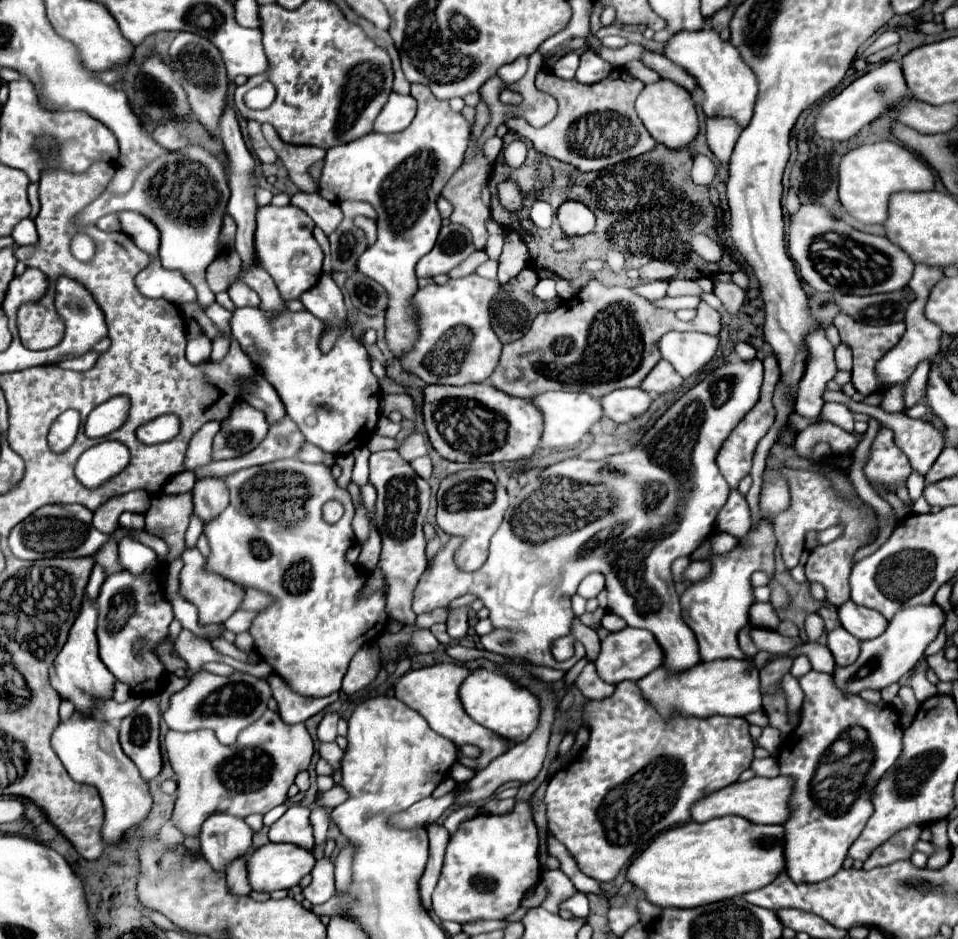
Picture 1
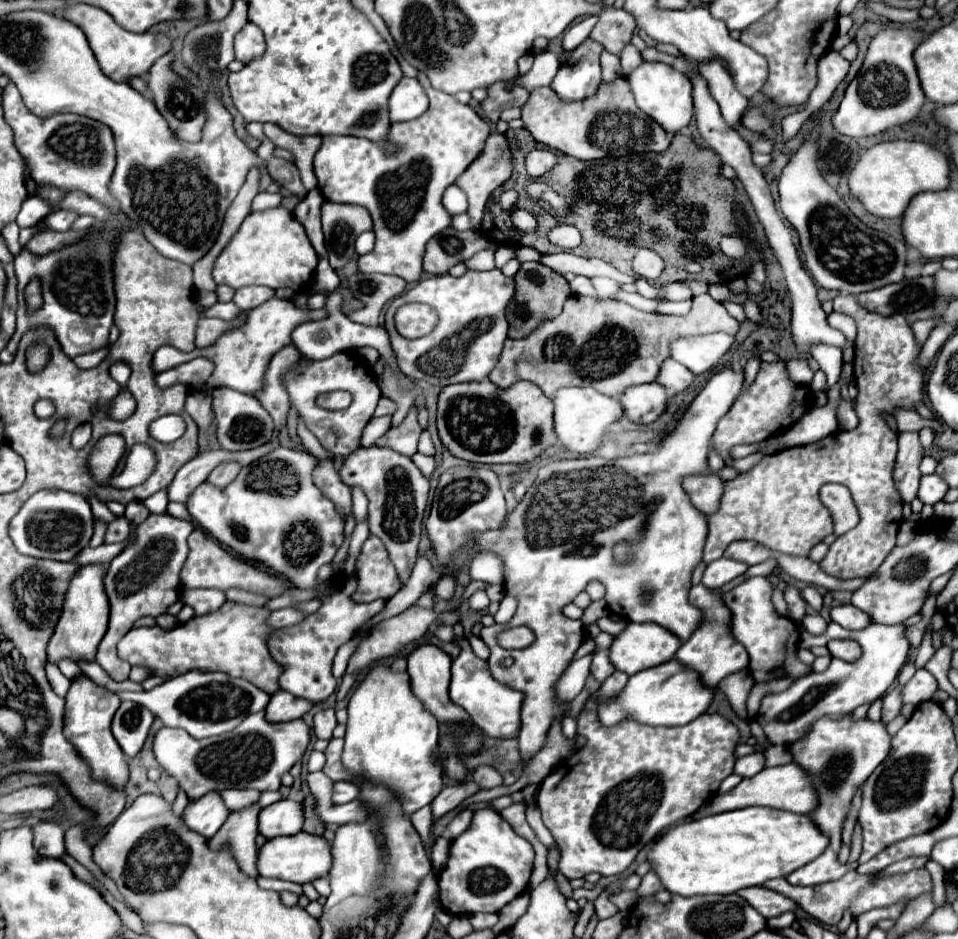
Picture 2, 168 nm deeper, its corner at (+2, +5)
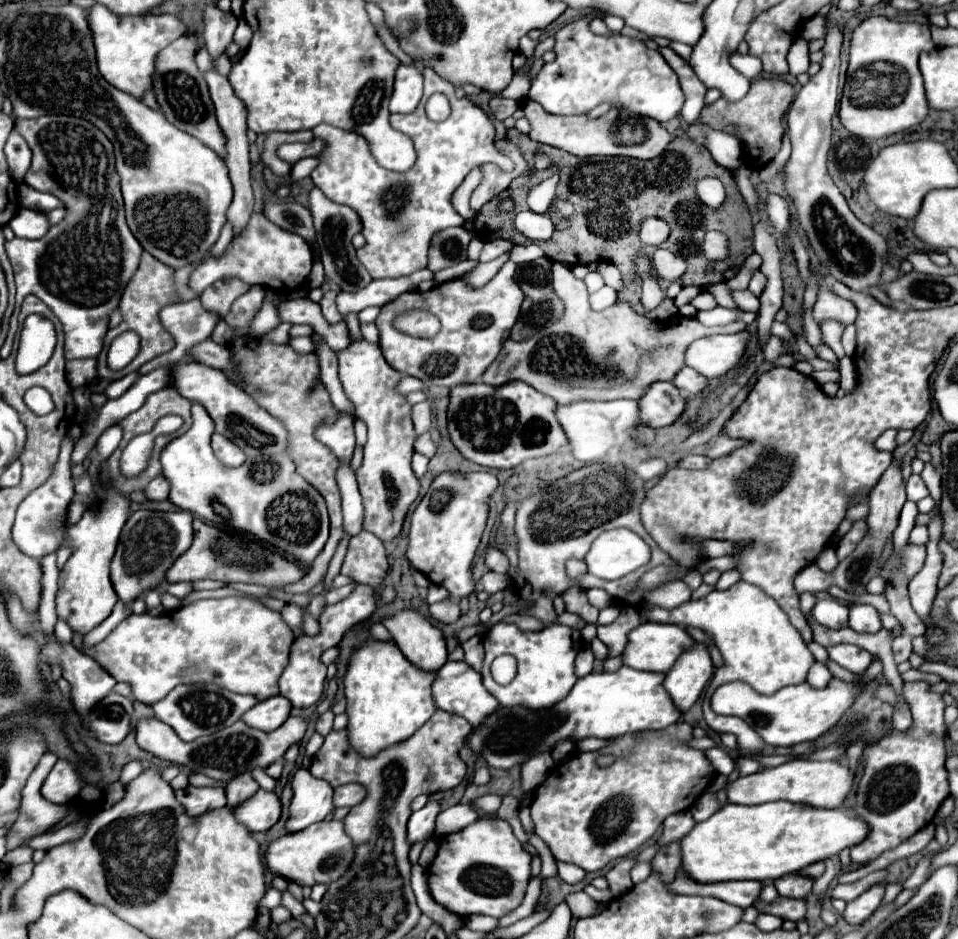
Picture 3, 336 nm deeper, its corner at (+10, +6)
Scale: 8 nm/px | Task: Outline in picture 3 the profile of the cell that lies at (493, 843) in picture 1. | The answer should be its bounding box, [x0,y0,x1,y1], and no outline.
[429,816,531,918]

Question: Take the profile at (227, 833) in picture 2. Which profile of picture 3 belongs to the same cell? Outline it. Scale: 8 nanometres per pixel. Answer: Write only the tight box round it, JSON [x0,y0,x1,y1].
[225,772,259,808]

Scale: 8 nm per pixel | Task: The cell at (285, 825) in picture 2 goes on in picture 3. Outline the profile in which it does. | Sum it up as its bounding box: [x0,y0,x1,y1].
[233,788,281,832]

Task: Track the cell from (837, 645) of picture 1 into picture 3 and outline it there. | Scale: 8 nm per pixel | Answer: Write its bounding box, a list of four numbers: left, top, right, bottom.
[827,644,872,674]

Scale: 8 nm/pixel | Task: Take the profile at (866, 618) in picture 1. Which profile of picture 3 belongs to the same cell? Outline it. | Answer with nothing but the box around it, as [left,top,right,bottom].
[811,598,849,628]

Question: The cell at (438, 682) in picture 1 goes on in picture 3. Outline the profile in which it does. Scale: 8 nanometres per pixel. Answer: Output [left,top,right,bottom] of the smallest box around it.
[383,610,447,670]

